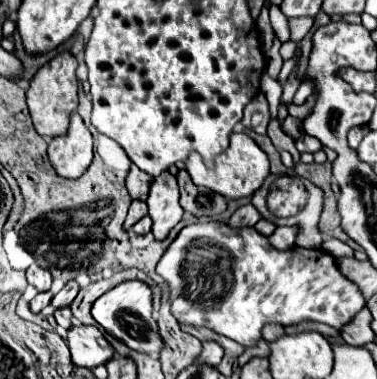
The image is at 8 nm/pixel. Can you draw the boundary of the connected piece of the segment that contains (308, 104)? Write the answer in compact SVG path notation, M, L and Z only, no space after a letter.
M311 94L311 96L305 100L305 104L301 104L301 106L291 104L291 106L289 106L289 114L295 116L295 118L299 118L299 120L305 120L305 118L309 116L309 110L313 110L315 100L317 100L317 94Z

